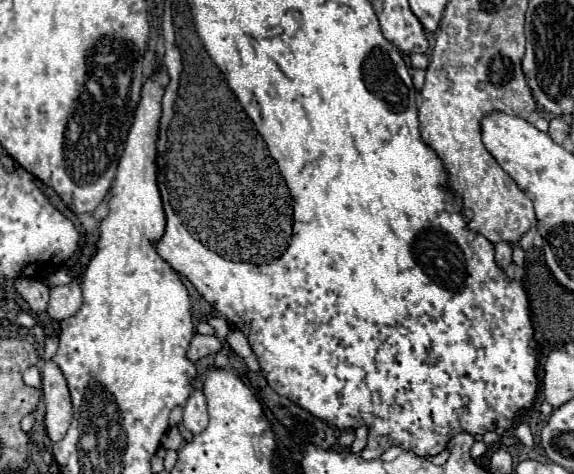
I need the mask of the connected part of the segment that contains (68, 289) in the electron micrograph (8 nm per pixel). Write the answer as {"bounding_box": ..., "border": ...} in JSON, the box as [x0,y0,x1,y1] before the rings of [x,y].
{"bounding_box":[48,281,82,321],"border":[[[72,281],[70,285],[62,285],[62,287],[52,287],[48,315],[54,321],[64,321],[80,309],[80,303],[82,303],[82,293],[78,281]]]}

